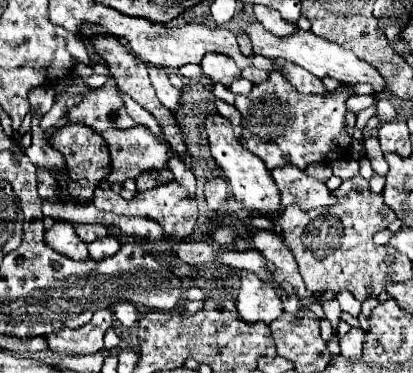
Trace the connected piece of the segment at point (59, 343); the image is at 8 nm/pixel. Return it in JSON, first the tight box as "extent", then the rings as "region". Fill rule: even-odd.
{"extent":[44,309,112,355],"region":[[[100,309],[94,313],[92,321],[80,329],[62,329],[50,335],[44,335],[48,349],[64,355],[90,355],[98,353],[104,347],[104,333],[112,327],[112,311]]]}

